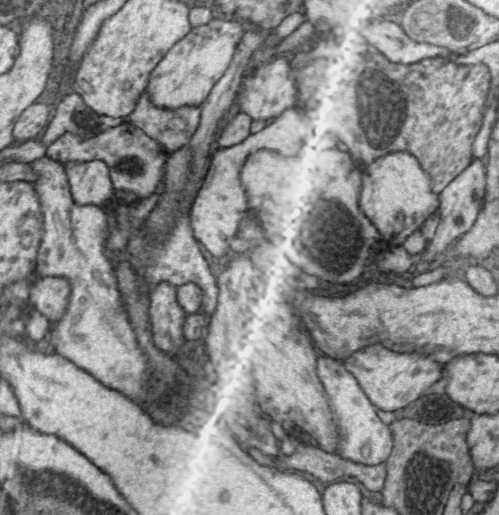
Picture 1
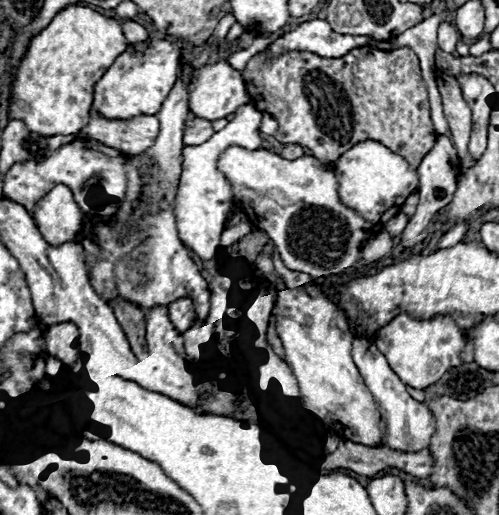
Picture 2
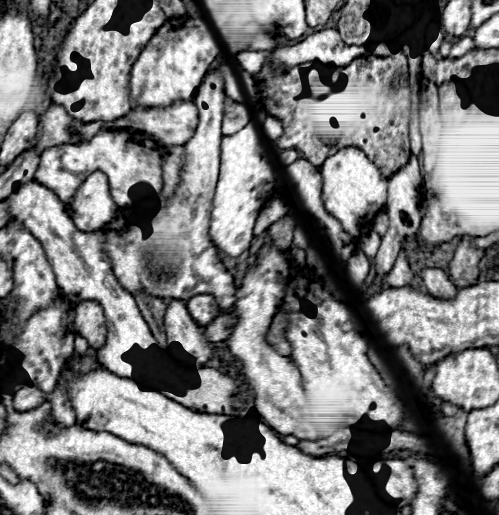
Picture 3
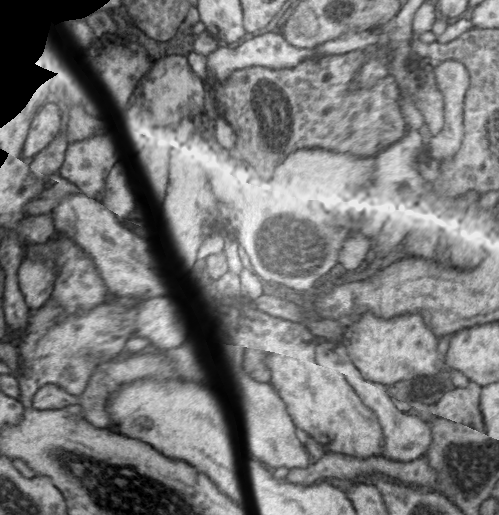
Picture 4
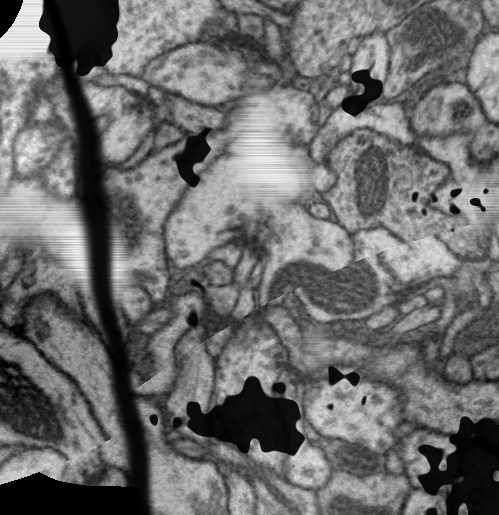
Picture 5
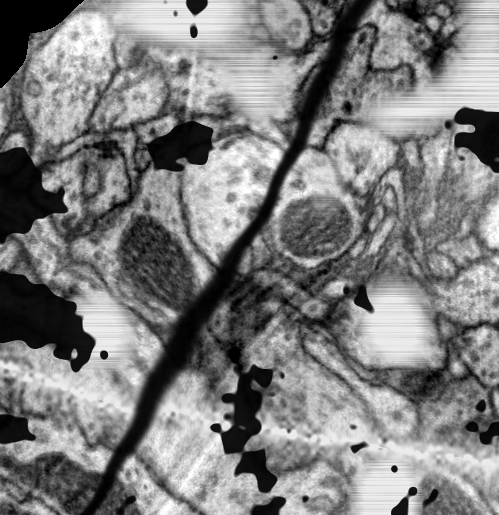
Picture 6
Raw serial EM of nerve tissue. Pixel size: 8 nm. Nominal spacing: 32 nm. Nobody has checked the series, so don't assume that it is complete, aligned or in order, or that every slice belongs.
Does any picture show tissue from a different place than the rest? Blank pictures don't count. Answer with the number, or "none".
none

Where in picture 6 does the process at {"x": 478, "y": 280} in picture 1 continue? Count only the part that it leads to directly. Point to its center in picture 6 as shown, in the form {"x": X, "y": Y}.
{"x": 441, "y": 265}

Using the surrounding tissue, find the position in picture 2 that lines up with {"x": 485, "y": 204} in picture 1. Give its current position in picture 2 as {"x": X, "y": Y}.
{"x": 463, "y": 171}

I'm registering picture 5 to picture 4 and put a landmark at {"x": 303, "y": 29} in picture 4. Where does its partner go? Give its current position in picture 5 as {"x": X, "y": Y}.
{"x": 426, "y": 113}

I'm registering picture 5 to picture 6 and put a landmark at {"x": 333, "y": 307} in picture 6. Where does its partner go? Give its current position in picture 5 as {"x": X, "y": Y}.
{"x": 321, "y": 365}

